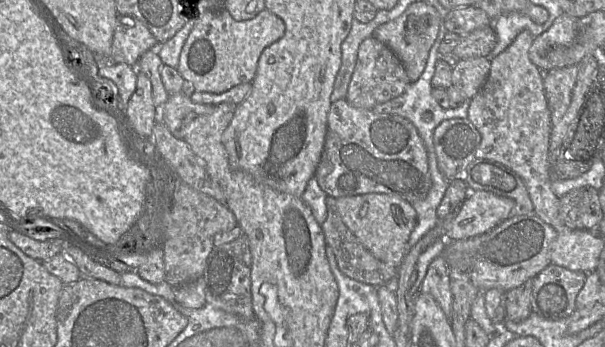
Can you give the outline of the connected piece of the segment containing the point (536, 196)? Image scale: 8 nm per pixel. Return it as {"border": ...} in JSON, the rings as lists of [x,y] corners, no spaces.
{"border":[[[523,30],[503,52],[490,59],[488,77],[478,93],[470,99],[467,118],[480,136],[475,157],[496,161],[518,174],[527,188],[535,215],[559,233],[574,229],[569,229],[563,224],[559,216],[560,198],[551,189],[552,172],[549,153],[551,117],[544,93],[544,73],[529,58],[529,48],[533,39],[529,31]]]}

